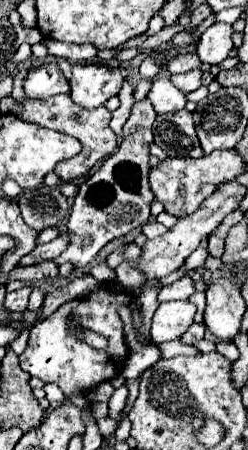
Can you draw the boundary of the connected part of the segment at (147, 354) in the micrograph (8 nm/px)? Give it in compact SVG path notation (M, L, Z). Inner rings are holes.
M122 304L118 308L118 314L120 314L120 320L124 320L124 338L126 338L128 348L130 348L130 358L126 360L126 366L122 368L122 376L126 380L128 378L138 378L148 366L156 364L160 360L160 350L154 344L142 346L138 342L136 330L132 328L132 312L126 304Z

